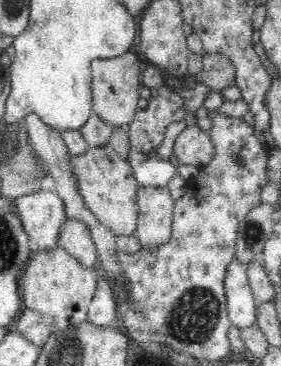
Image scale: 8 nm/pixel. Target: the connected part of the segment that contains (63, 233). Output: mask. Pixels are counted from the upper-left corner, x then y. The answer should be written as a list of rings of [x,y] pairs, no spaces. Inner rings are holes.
[[[66,216],[60,227],[57,246],[66,249],[84,268],[97,268],[98,257],[94,234],[90,225]]]

